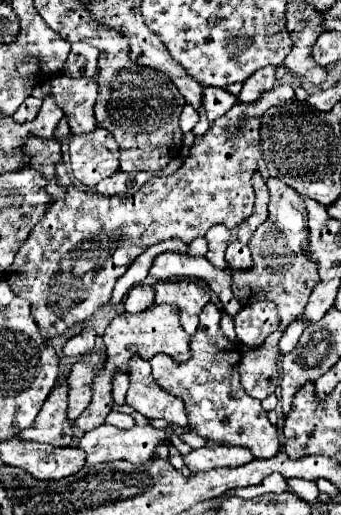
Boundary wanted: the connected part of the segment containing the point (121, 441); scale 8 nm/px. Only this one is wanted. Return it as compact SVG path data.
M102 424L102 426L86 432L78 440L78 450L82 450L86 454L84 466L106 464L112 460L128 460L132 464L142 464L142 462L152 460L152 452L154 452L156 444L160 444L160 442L168 442L168 434L164 430L156 430L152 426L132 426L128 430L118 430L108 424Z

